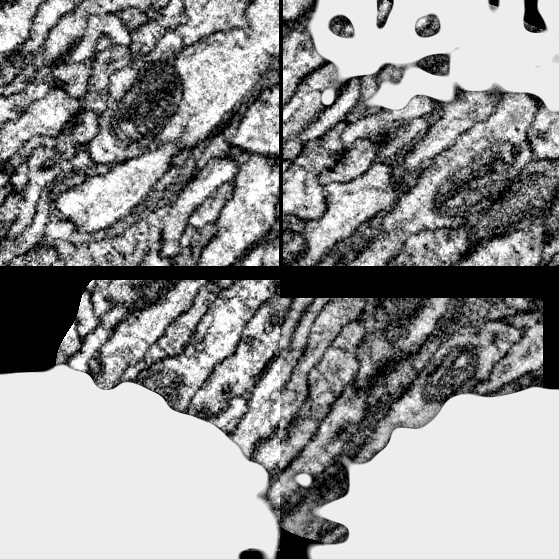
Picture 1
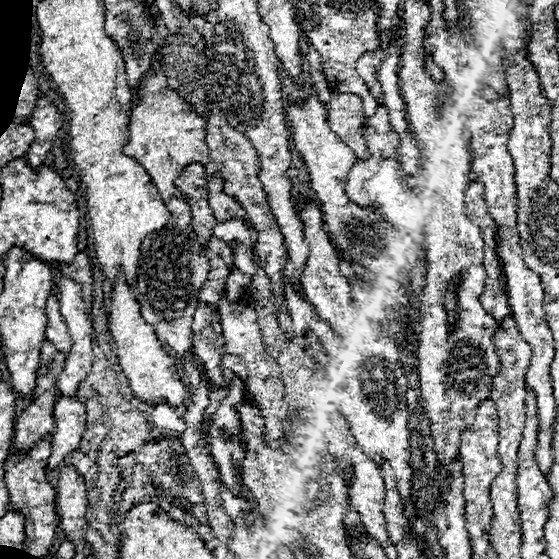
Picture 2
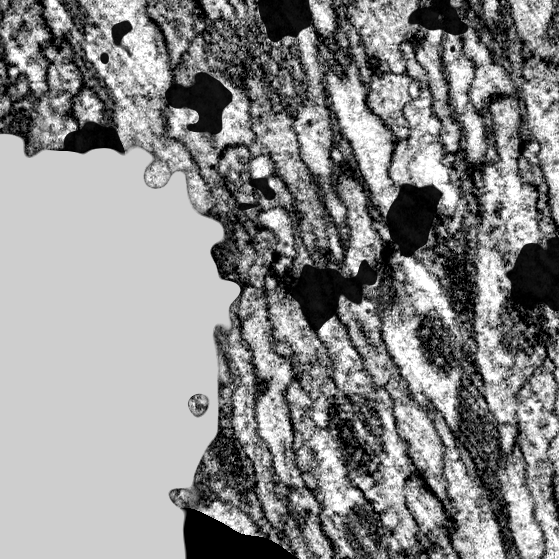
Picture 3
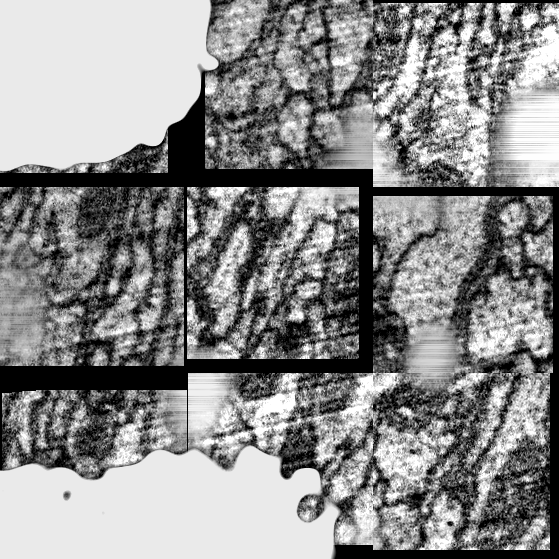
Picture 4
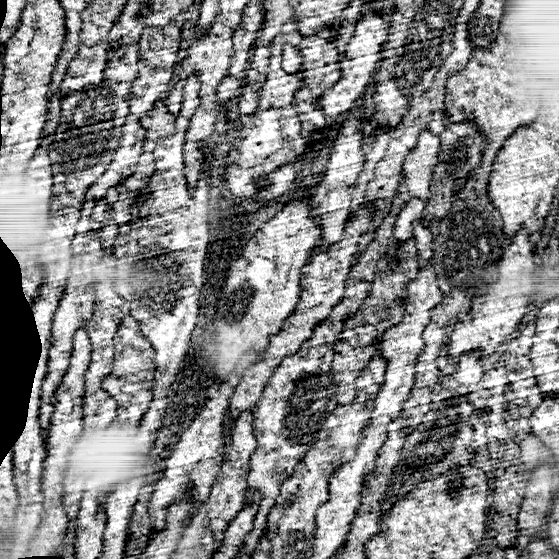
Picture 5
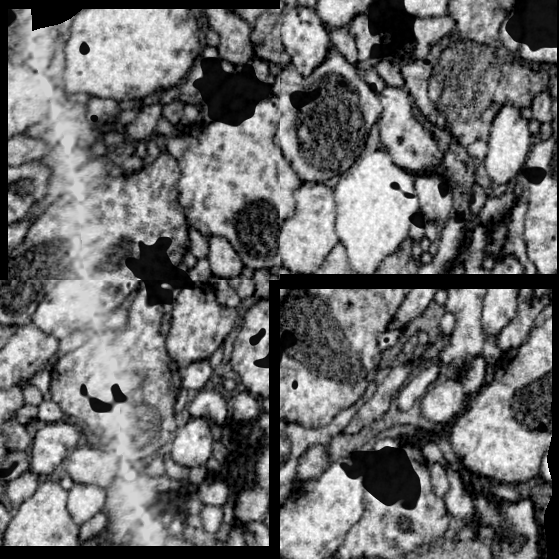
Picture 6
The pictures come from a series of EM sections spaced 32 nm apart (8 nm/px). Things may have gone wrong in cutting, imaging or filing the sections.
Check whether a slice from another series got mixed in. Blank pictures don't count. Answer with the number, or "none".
6

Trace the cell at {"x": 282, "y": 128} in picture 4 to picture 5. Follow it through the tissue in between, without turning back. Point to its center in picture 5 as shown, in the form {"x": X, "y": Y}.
{"x": 549, "y": 422}

